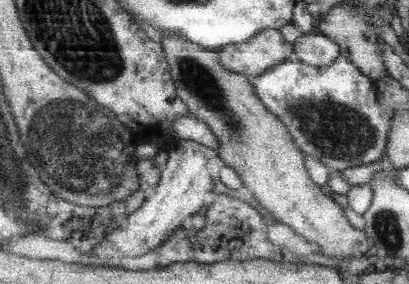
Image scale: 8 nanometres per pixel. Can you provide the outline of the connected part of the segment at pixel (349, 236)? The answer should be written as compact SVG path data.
M160 32L159 42L168 55L171 81L178 97L189 113L216 136L219 158L238 174L243 186L252 193L252 200L274 220L317 245L322 255L338 260L366 251L367 234L352 229L334 200L324 197L308 179L302 153L296 151L298 146L287 127L255 96L255 87L248 78L224 70L216 51L201 48L181 35Z

